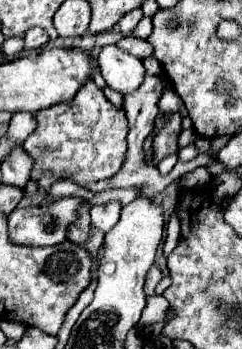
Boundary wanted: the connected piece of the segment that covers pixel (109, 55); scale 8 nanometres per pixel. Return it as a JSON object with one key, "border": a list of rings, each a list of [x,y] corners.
{"border":[[[116,46],[102,48],[102,52],[98,56],[98,66],[100,66],[100,74],[104,76],[106,84],[112,90],[120,92],[122,96],[138,90],[144,80],[144,74],[146,74],[146,70],[138,58],[122,52]]]}

